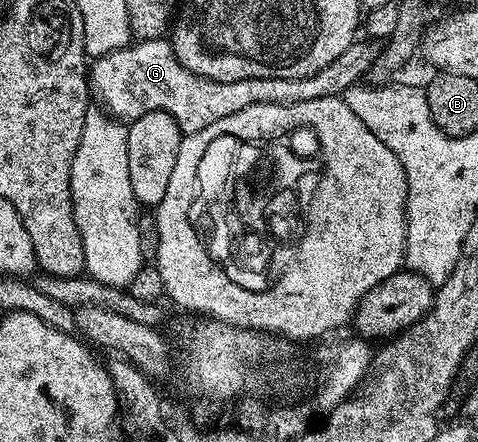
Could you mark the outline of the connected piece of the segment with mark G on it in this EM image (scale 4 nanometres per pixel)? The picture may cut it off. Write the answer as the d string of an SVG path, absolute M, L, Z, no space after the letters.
M165 37L144 39L95 57L88 70L88 81L93 93L106 101L105 109L119 120L133 120L148 112L163 110L174 117L183 135L195 134L208 128L208 124L216 124L216 120L224 120L224 116L252 108L252 104L300 104L324 96L339 97L349 86L365 79L374 59L380 54L373 41L362 41L356 40L341 56L336 56L328 68L320 68L320 72L312 76L221 82L184 68L174 54L173 45Z

